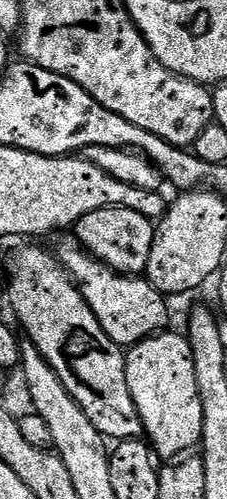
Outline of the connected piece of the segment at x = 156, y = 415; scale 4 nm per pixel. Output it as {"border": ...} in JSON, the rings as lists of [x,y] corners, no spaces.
{"border":[[[162,330],[128,349],[125,352],[125,373],[131,398],[152,451],[158,457],[177,458],[201,444],[203,402],[195,382],[195,362],[188,339],[182,333],[180,336],[169,331]]]}

